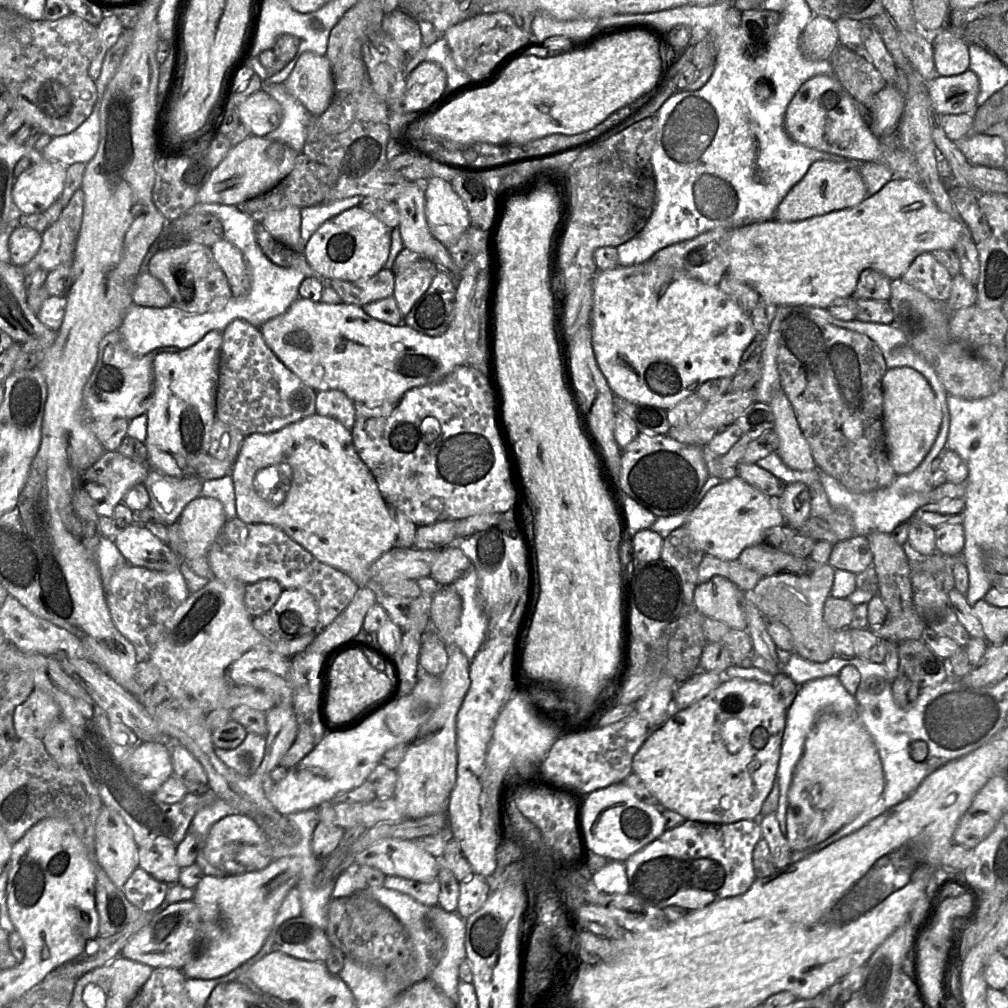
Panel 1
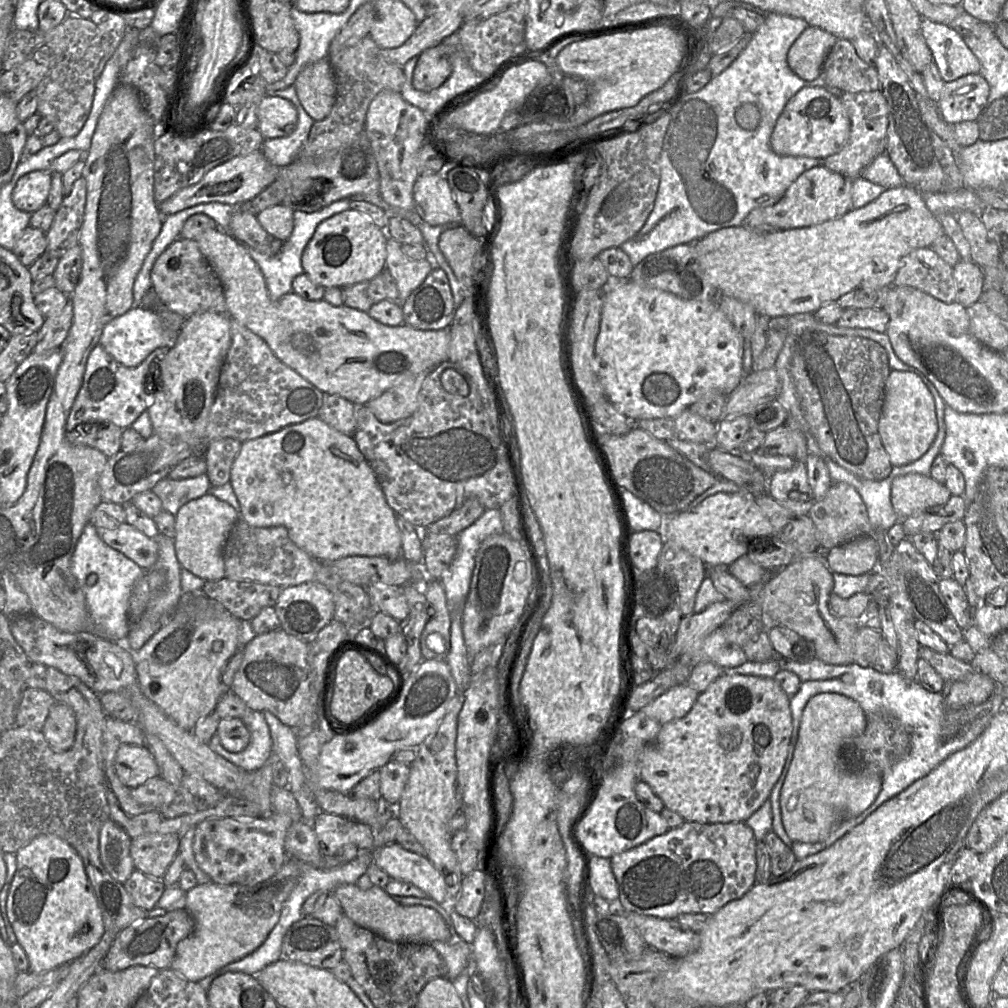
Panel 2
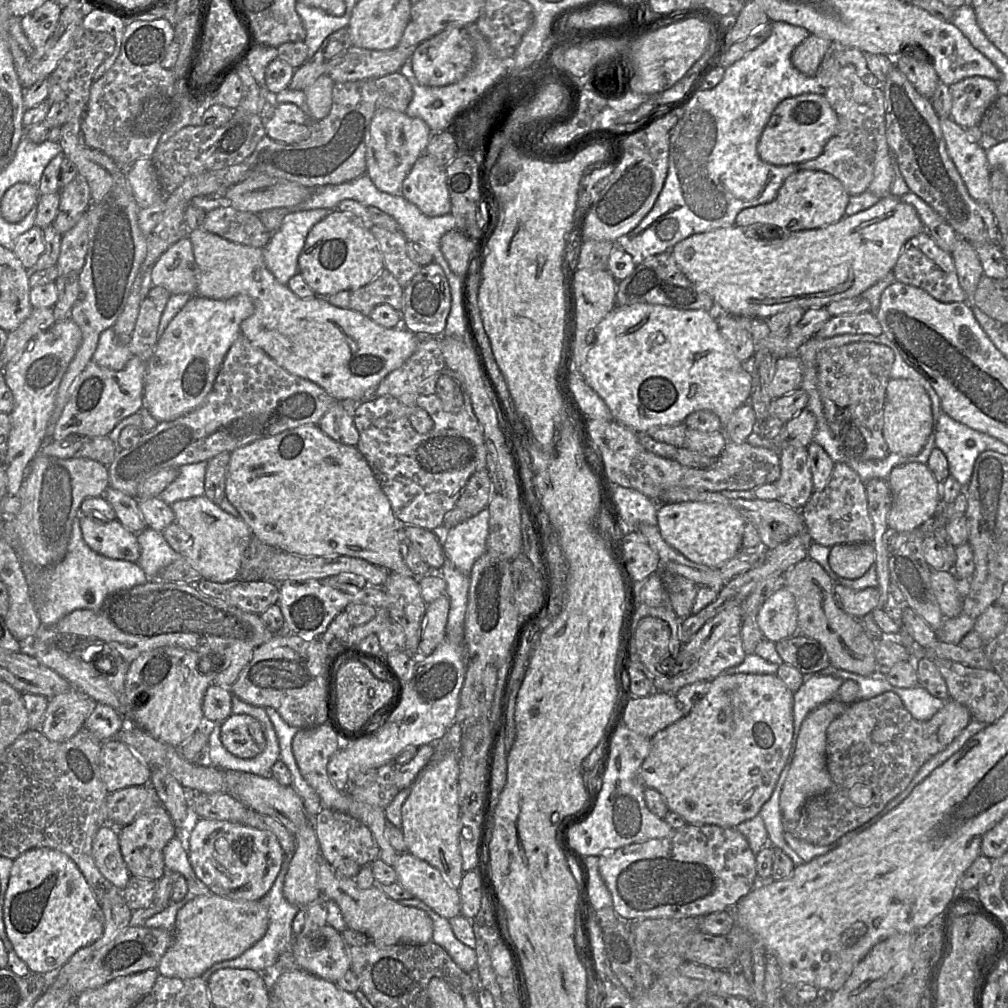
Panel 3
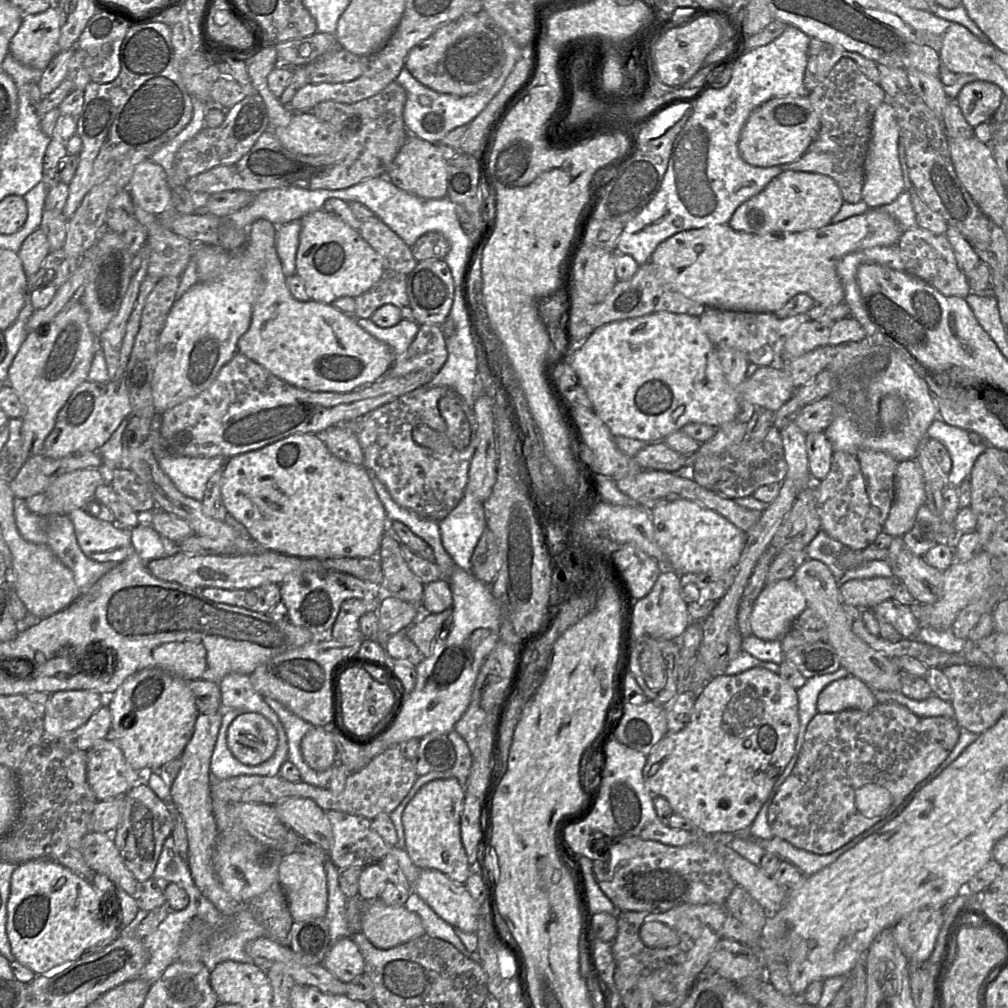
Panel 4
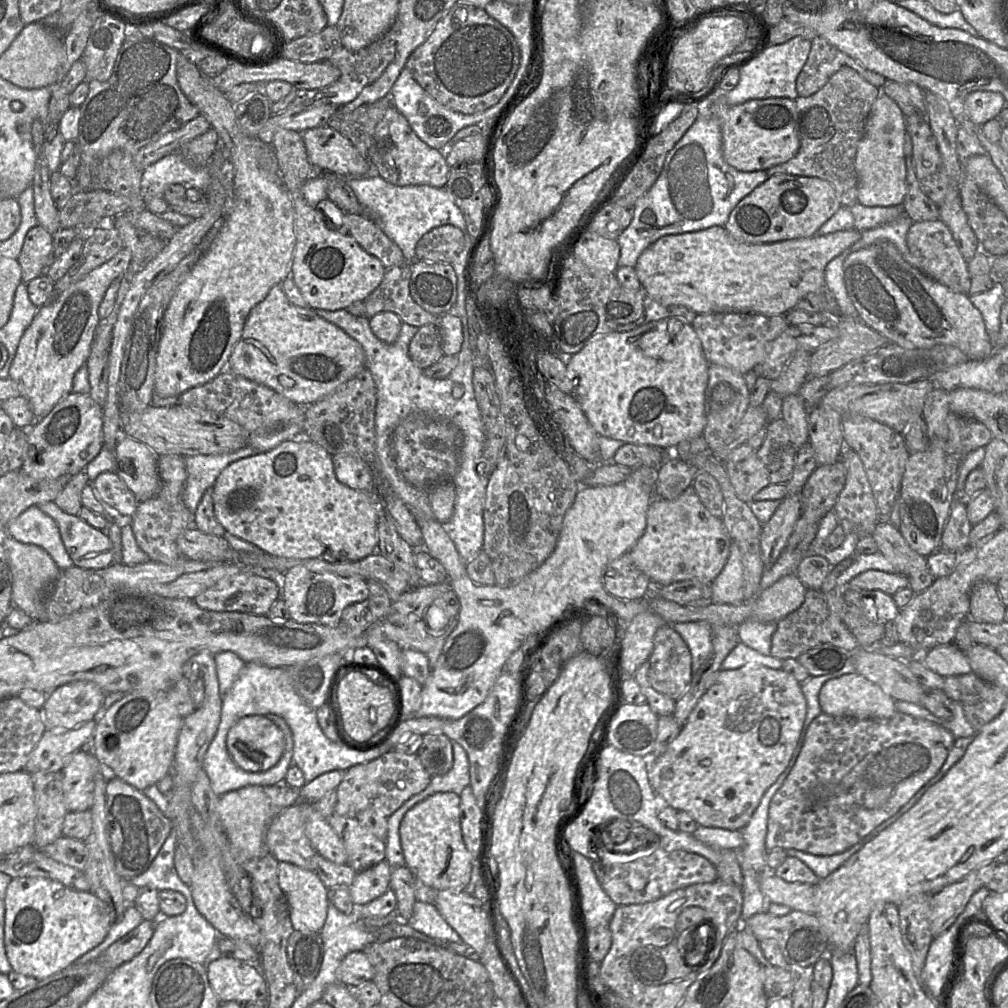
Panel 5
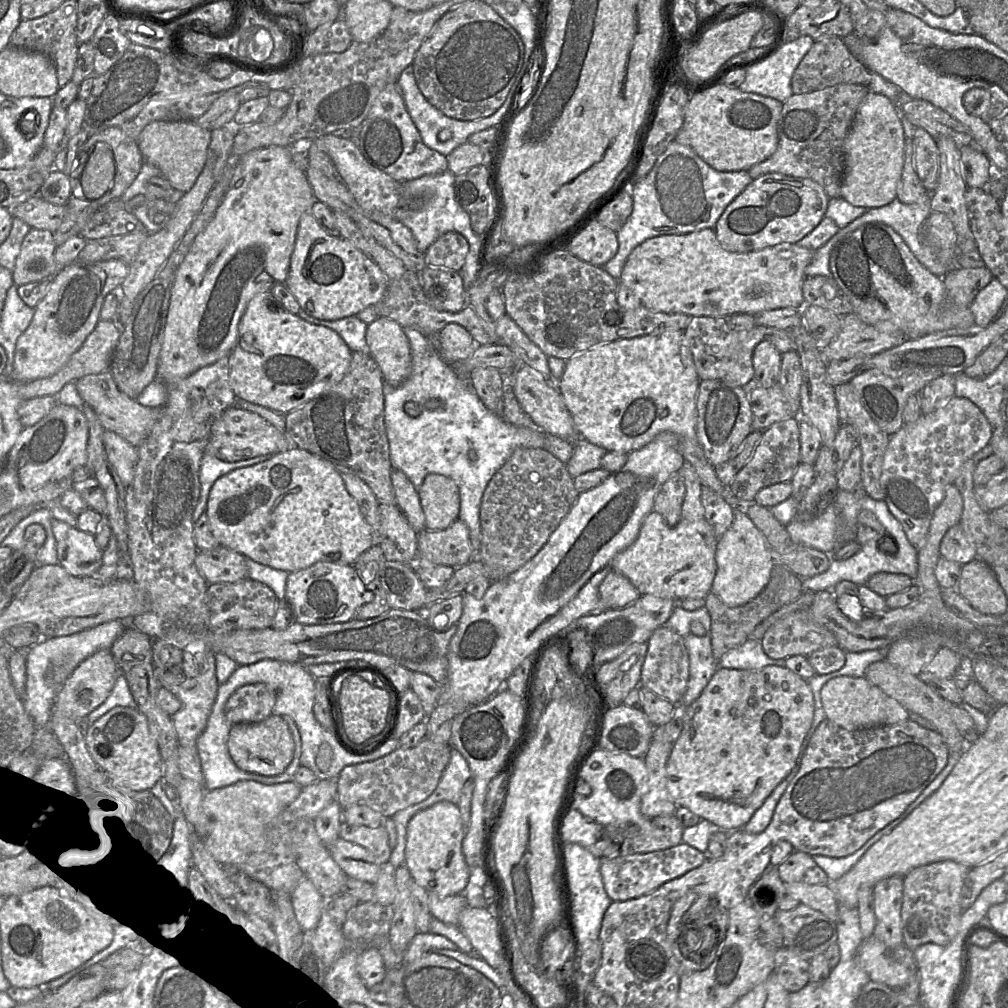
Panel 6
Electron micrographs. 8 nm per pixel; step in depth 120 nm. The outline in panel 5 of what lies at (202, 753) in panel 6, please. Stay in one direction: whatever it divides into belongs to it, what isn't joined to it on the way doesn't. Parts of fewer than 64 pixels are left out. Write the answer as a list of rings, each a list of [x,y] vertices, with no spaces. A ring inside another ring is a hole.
[[[267,714],[266,717],[271,720],[282,732],[284,737],[284,751],[280,758],[280,760],[277,762],[276,765],[274,765],[272,768],[268,769],[264,772],[248,772],[243,769],[241,769],[231,758],[229,752],[227,751],[226,747],[226,737],[227,733],[229,731],[229,728],[227,728],[227,721],[223,722],[220,728],[220,733],[216,739],[216,742],[211,748],[211,743],[206,751],[206,754],[203,759],[202,763],[202,770],[207,774],[209,780],[210,780],[210,786],[215,794],[218,796],[221,796],[225,793],[244,788],[247,786],[272,786],[276,784],[284,783],[285,776],[287,773],[288,768],[291,766],[292,763],[292,756],[293,756],[293,738],[292,733],[285,722],[285,720],[276,715],[276,714]]]

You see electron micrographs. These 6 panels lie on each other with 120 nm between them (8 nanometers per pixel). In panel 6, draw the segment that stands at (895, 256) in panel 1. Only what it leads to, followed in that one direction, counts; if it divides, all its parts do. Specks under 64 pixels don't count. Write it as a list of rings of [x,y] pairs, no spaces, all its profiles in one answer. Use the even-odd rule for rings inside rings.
[[[708,228],[689,234],[663,235],[645,240],[640,245],[635,247],[628,256],[618,282],[624,284],[630,290],[632,290],[633,293],[640,299],[640,303],[646,308],[653,311],[665,313],[684,313],[689,316],[722,317],[732,314],[757,314],[765,310],[784,307],[802,309],[805,306],[802,293],[802,284],[804,279],[806,278],[804,271],[812,261],[813,255],[814,251],[801,247],[798,244],[791,243],[781,243],[773,247],[768,247],[759,251],[749,253],[729,252],[720,245],[714,229]]]

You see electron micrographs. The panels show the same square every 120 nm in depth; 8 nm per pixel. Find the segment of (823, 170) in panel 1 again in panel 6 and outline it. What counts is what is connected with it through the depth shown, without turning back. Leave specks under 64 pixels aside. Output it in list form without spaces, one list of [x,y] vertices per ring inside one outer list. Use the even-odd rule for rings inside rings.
[[[768,173],[754,179],[725,209],[714,231],[729,252],[749,253],[781,243],[797,244],[825,217],[830,198],[811,179]]]

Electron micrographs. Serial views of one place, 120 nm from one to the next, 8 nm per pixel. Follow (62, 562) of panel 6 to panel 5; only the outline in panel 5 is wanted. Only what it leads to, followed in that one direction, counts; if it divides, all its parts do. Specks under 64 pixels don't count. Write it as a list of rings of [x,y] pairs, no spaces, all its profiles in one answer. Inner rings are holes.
[[[54,501],[37,505],[55,520],[73,565],[84,569],[103,569],[113,563],[113,544],[104,530],[96,529],[79,515],[70,515]]]

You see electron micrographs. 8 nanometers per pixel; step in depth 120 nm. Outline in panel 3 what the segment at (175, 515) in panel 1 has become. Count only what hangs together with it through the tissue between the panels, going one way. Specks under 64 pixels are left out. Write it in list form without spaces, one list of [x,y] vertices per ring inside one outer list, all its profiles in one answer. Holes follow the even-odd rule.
[[[202,461],[178,467],[177,478],[158,497],[168,505],[172,505],[180,500],[203,496],[207,465],[206,461]]]

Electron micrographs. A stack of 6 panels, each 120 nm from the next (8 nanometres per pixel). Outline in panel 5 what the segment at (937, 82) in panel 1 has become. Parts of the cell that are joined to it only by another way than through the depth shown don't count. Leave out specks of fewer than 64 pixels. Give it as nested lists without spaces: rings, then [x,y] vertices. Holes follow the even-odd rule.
[[[975,90],[964,99],[964,110],[968,118],[977,125],[998,118],[1005,106],[1005,99],[999,92]]]

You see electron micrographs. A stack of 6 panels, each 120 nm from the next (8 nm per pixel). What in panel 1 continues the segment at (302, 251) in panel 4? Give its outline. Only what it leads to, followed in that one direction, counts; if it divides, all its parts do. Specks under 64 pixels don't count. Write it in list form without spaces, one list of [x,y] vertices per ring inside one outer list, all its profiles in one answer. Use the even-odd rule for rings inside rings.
[[[356,206],[323,223],[307,242],[304,256],[325,281],[365,280],[384,268],[390,252],[391,233],[392,228]]]

